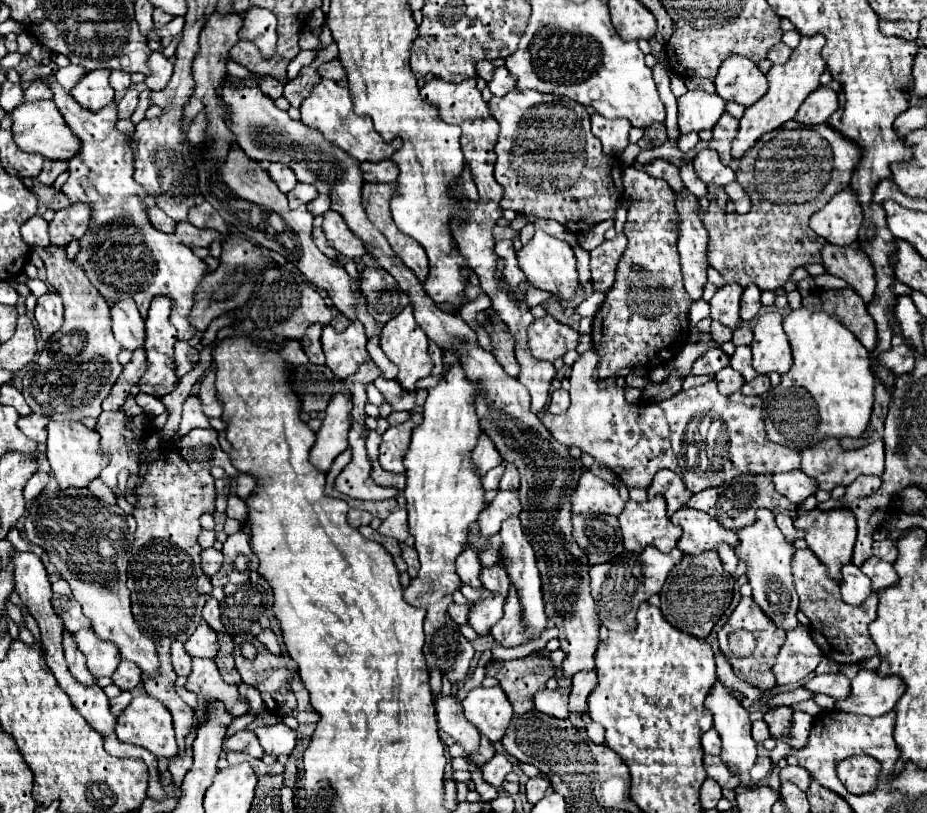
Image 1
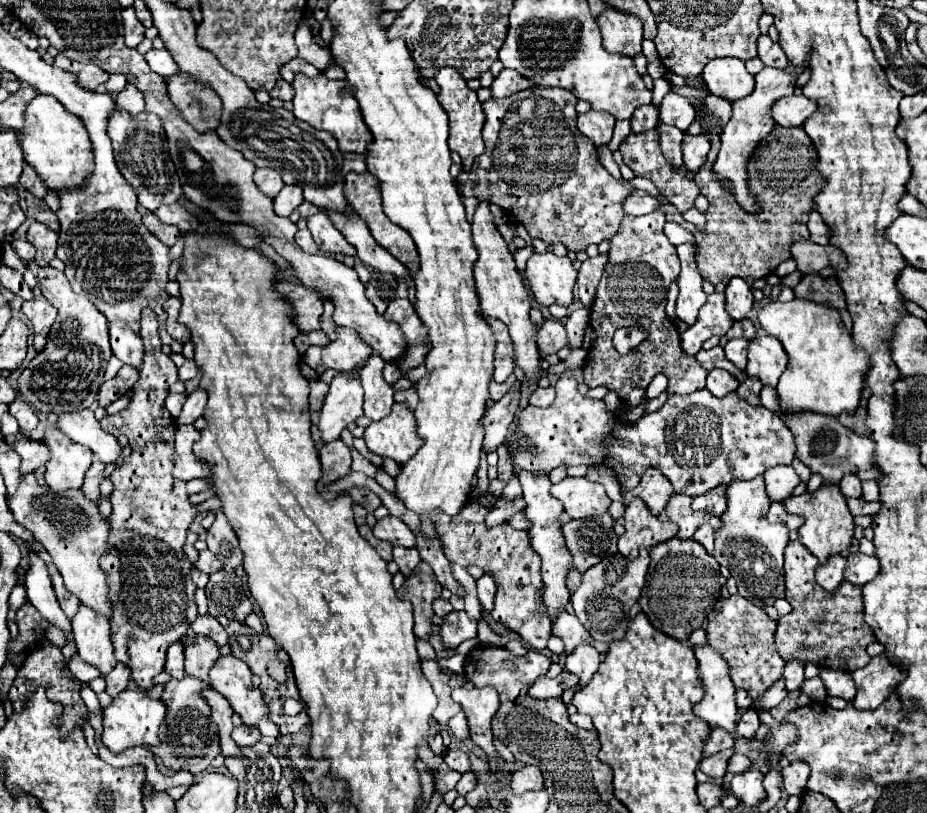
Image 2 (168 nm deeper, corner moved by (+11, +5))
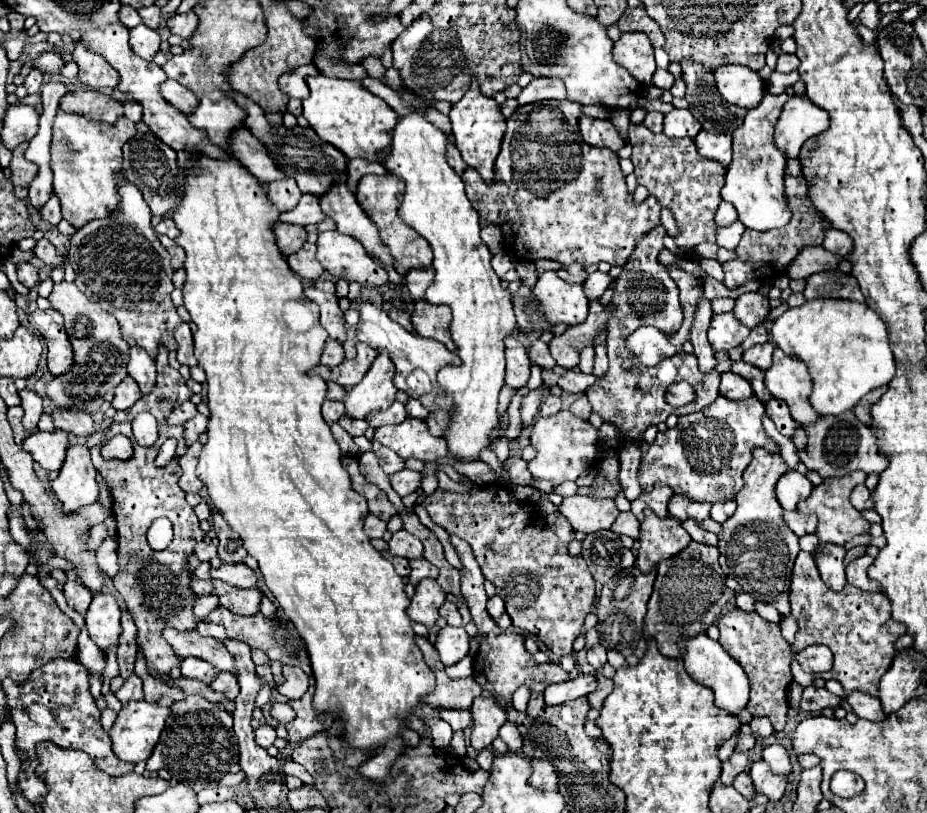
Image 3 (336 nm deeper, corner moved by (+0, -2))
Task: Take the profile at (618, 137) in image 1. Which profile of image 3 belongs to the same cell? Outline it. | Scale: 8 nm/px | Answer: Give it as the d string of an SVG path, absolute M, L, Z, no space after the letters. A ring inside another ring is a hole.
M580 116L580 132L582 138L586 140L586 144L590 146L606 146L614 152L618 152L624 146L622 136L618 134L618 130L612 126L610 120L598 120L598 118L588 118L588 116Z

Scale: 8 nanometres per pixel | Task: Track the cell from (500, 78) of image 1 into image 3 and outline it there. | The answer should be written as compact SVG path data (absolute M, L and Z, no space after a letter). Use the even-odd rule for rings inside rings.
M534 78L516 98L520 106L534 104L540 100L566 100L566 88L556 78Z

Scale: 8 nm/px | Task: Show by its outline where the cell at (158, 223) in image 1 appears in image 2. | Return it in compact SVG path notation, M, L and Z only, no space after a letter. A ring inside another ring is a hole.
M153 213L143 215L143 225L149 229L149 233L153 233L155 237L159 237L161 243L165 243L167 247L173 247L177 237L179 237L179 229L173 225L163 225Z

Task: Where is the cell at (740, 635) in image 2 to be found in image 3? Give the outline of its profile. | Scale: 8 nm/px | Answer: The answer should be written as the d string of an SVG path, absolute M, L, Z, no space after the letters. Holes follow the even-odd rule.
M736 608L720 618L718 628L720 628L718 642L744 668L750 680L750 702L746 710L752 716L768 716L774 728L784 728L786 712L788 712L786 692L792 682L792 672L790 672L792 654L788 642L780 634L780 626L762 620L756 612L744 612Z

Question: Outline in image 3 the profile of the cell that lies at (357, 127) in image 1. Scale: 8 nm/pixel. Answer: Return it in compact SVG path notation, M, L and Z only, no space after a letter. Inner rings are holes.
M324 74L308 76L310 96L302 100L304 118L316 130L320 138L336 144L348 158L364 158L370 162L378 160L378 152L388 148L388 128L396 122L396 112L378 96L368 92L354 80L328 78Z

